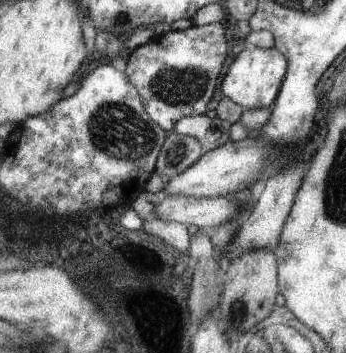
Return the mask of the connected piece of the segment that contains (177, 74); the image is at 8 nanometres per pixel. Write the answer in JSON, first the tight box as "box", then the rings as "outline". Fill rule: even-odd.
{"box":[125,22,228,133],"outline":[[[220,22],[184,31],[171,29],[131,50],[125,73],[137,87],[153,122],[169,133],[182,118],[206,113],[226,55],[228,45]]]}

